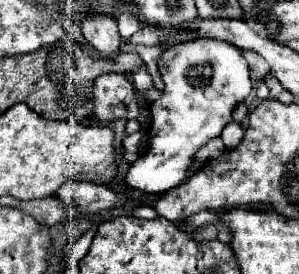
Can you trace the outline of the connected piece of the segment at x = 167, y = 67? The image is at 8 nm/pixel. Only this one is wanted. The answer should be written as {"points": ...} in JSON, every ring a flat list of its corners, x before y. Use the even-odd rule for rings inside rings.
{"points":[[197,38,197,40,189,40,189,42,175,44,171,48,165,48,159,58,159,74,163,78,165,88,161,92,161,98,157,98,151,104,153,122,147,130,147,146,143,154,129,166,127,176,123,178,125,188,139,190,145,194,165,194,171,188,181,186,187,180,187,172,195,162,197,150,203,144,207,144,211,138,221,136,221,130,233,120,231,114,235,106,245,102,245,98,251,92,249,68,241,50,227,42,209,40,209,38]]}

